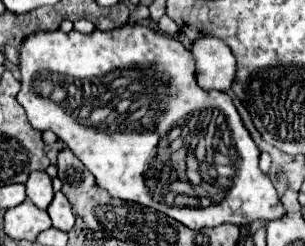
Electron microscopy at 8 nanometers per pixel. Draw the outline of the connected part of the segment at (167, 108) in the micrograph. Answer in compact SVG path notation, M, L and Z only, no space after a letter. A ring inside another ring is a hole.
M124 25L110 33L96 29L88 35L78 31L62 33L60 29L38 31L26 37L20 47L20 71L22 89L16 99L24 107L30 125L38 131L54 131L58 139L62 139L70 147L70 151L86 165L86 169L96 177L96 183L112 197L156 209L184 223L190 229L216 227L220 223L246 225L258 219L272 221L286 215L286 209L272 181L258 169L260 151L254 145L246 127L242 125L242 119L232 105L232 99L222 91L204 91L202 87L198 87L190 49L186 49L178 39L160 35L158 31L144 25ZM150 65L158 69L158 77L162 77L162 85L166 85L166 97L162 97L162 121L158 121L158 129L134 129L134 133L130 133L130 129L126 129L126 133L110 133L110 129L102 129L102 133L98 133L98 129L86 129L86 125L78 125L78 121L74 121L74 117L70 117L70 113L66 113L62 105L54 105L54 101L46 101L46 97L38 93L38 77L86 77L86 81L94 81L94 77L102 77L102 73L114 73L114 69L150 69ZM188 137L206 139L206 163L212 165L212 185L192 185L186 173L172 173L172 165L182 165L182 153L178 153L180 139Z

